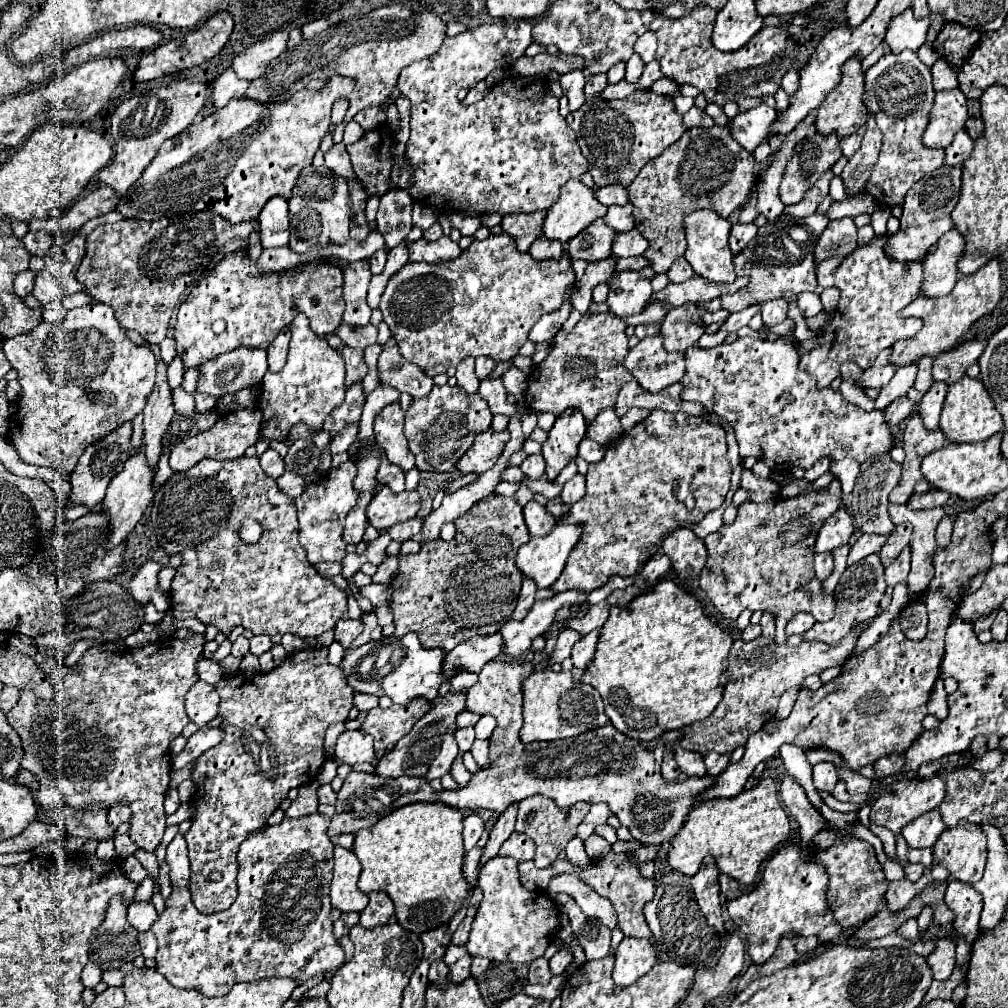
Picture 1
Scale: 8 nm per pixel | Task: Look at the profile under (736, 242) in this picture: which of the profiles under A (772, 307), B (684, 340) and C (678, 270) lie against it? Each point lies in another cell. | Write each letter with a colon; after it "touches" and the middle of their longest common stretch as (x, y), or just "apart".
A: apart
B: apart
C: apart

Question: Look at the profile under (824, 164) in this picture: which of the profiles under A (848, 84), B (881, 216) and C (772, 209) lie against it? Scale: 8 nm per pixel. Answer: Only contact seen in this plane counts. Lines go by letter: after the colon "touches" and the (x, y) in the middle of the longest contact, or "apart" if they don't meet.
A: touches (827, 134)
B: apart
C: touches (784, 168)

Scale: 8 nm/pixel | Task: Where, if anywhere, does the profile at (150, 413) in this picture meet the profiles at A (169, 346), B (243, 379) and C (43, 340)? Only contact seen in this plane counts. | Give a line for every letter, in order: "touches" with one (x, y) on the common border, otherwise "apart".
A: touches (161, 356)
B: apart
C: touches (155, 375)

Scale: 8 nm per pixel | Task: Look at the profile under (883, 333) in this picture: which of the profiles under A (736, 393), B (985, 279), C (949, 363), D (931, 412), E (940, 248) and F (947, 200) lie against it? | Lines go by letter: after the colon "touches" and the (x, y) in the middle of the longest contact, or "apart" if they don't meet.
A: touches (806, 370)
B: touches (907, 317)
C: apart
D: apart
E: touches (923, 277)
F: touches (894, 258)

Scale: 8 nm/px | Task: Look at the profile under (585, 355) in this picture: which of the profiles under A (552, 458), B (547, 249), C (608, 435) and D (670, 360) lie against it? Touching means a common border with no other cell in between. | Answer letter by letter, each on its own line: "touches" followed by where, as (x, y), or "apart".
A: touches (576, 409)
B: apart
C: touches (599, 412)
D: touches (626, 366)

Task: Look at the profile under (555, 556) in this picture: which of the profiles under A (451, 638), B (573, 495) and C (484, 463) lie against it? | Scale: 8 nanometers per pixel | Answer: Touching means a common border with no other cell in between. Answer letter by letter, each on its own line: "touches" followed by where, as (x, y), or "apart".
A: touches (515, 557)
B: apart
C: apart

